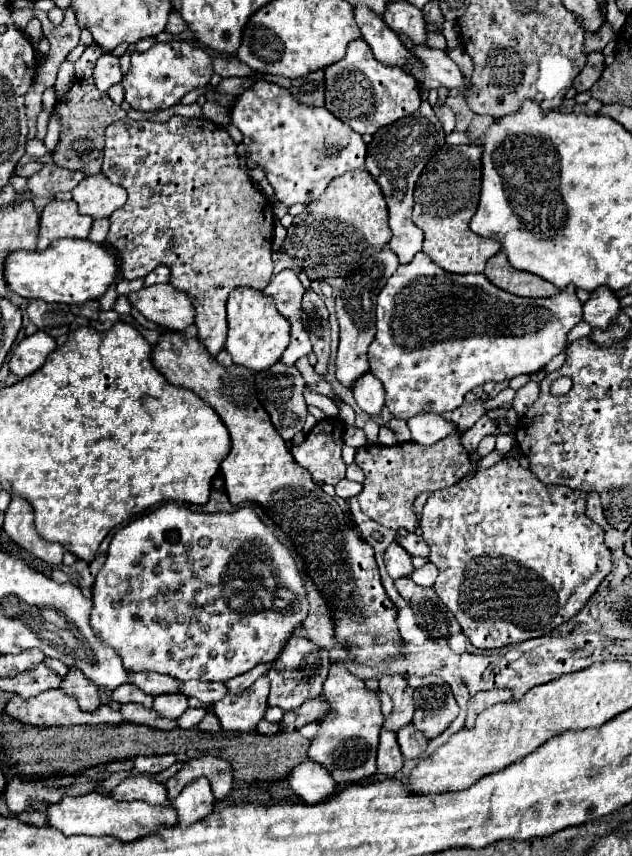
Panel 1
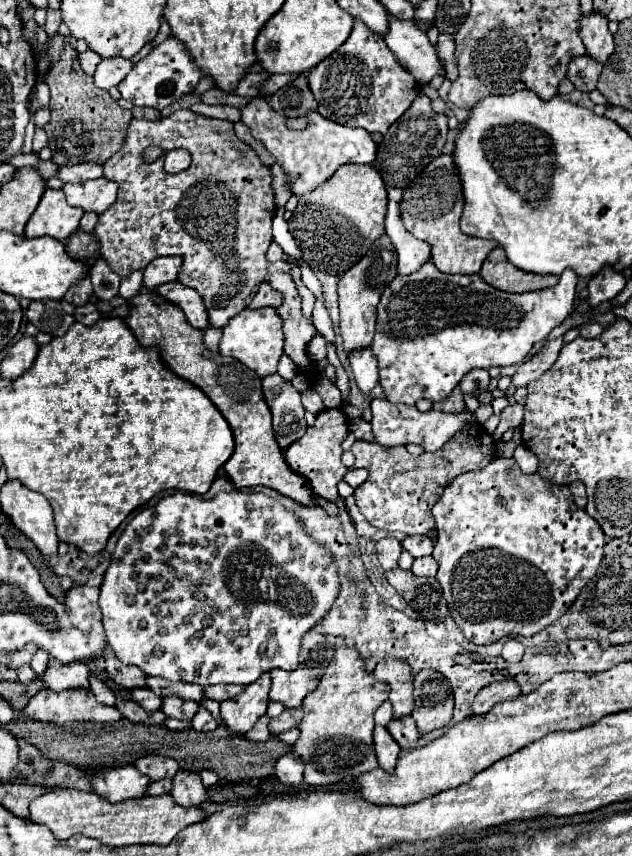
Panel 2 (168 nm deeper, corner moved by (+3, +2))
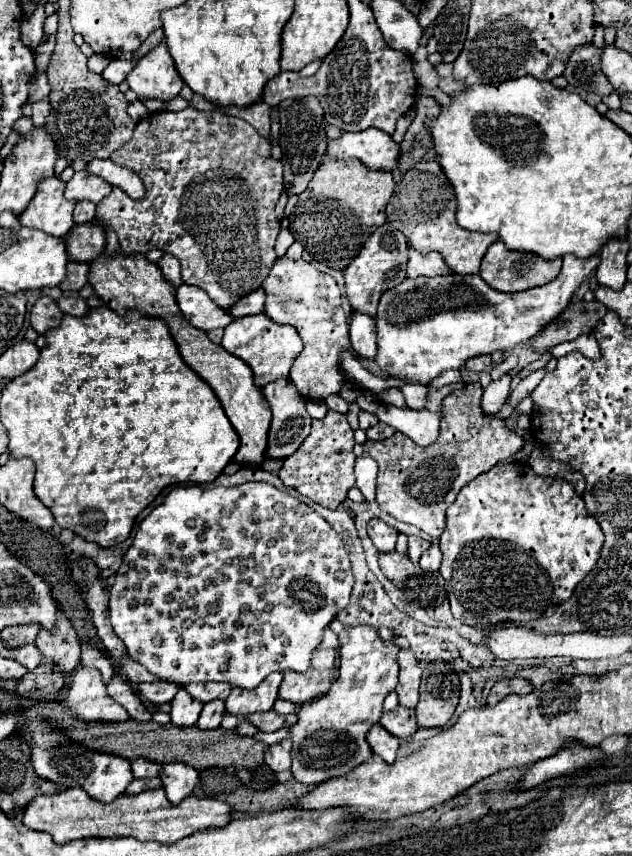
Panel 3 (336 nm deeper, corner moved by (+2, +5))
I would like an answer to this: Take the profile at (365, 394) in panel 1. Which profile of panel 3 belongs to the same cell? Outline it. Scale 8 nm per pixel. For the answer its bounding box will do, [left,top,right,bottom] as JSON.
[349,313,377,359]

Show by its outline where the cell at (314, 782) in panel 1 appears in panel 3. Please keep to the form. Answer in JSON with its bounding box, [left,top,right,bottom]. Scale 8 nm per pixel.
[265,739,291,773]

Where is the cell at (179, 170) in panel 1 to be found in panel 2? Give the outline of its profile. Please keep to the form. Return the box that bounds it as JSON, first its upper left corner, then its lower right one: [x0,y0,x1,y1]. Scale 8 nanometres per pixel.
[94,110,276,328]

